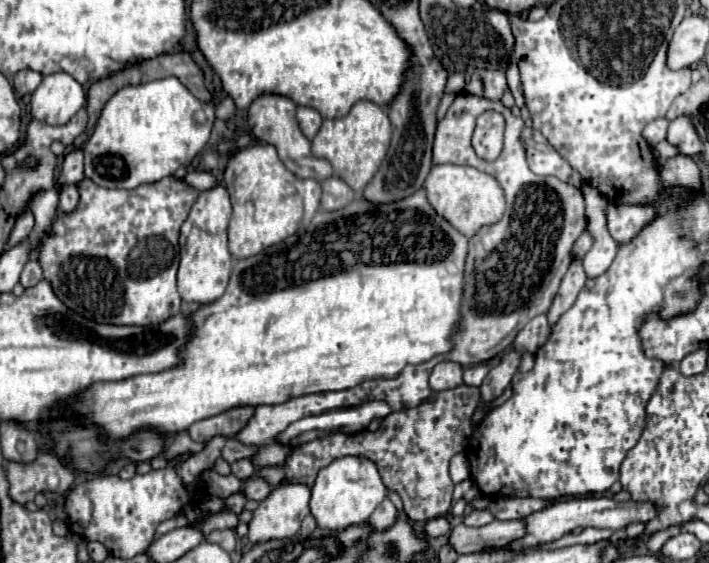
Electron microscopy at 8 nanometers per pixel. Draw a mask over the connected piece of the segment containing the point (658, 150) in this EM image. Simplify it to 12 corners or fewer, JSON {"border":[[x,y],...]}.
{"border":[[666,140],[656,144],[654,156],[658,166],[678,154],[676,146]]}

